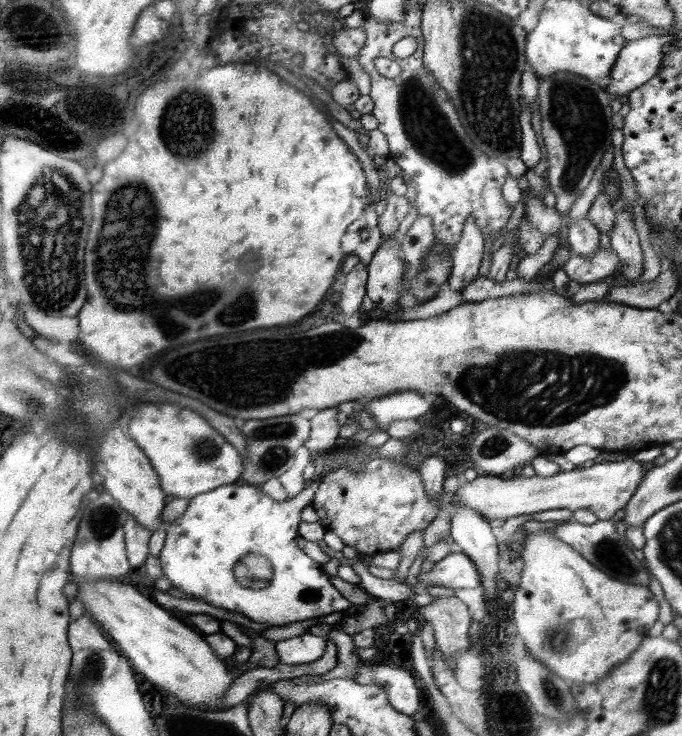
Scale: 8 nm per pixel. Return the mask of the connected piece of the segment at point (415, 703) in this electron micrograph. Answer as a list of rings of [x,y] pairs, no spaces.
[[[386,664],[372,666],[372,668],[362,668],[354,681],[356,684],[364,686],[380,686],[384,688],[386,696],[389,698],[388,704],[402,714],[416,718],[418,708],[420,708],[420,692],[414,684],[414,678],[410,672],[402,668],[390,668]]]

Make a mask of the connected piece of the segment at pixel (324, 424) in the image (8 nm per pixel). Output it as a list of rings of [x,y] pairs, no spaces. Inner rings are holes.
[[[337,407],[324,408],[311,418],[310,436],[305,442],[305,447],[313,454],[329,453],[338,440],[338,409]]]

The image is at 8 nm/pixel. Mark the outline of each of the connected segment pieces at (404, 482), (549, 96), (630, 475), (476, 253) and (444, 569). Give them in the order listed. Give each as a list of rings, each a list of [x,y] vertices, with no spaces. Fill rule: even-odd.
[[[362,455],[366,456],[365,463],[358,472],[350,472],[346,467],[336,467],[321,478],[311,507],[320,516],[319,522],[325,531],[334,532],[346,546],[354,548],[356,555],[372,557],[381,552],[400,550],[408,534],[415,530],[425,530],[440,512],[440,500],[444,491],[438,494],[437,499],[429,499],[419,472],[405,462]]]
[[[557,72],[539,79],[540,116],[542,117],[542,136],[546,145],[550,167],[548,171],[548,191],[556,197],[556,211],[568,215],[574,201],[589,186],[595,176],[602,156],[612,144],[612,109],[610,94],[600,85],[587,78]]]
[[[626,457],[623,461],[593,462],[583,468],[561,470],[554,476],[520,476],[513,479],[507,475],[498,477],[480,473],[474,480],[460,483],[452,504],[471,506],[489,522],[554,508],[568,508],[572,512],[586,508],[596,514],[598,520],[608,520],[626,506],[646,471],[640,461]]]
[[[473,216],[467,218],[460,235],[460,241],[451,252],[451,273],[449,287],[454,292],[462,292],[478,276],[484,249],[485,237],[480,227],[474,223]]]
[[[451,552],[446,558],[434,563],[429,573],[419,573],[419,582],[444,588],[474,588],[481,585],[479,570],[467,554]]]

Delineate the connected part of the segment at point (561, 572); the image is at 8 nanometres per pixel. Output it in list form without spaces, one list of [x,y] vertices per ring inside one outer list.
[[[539,530],[536,533],[528,534],[527,540],[523,546],[520,546],[520,553],[515,555],[520,556],[524,561],[523,571],[521,574],[520,582],[515,588],[515,601],[513,602],[513,622],[516,625],[516,634],[522,639],[526,651],[536,657],[540,663],[544,663],[552,673],[556,674],[556,677],[564,679],[570,684],[574,685],[594,685],[602,679],[606,679],[617,665],[622,665],[624,661],[628,660],[628,657],[640,647],[640,641],[648,636],[648,632],[654,622],[658,620],[658,601],[656,597],[650,592],[647,586],[628,584],[621,580],[616,580],[614,577],[608,576],[608,573],[602,572],[599,568],[596,568],[593,564],[590,564],[584,557],[580,556],[571,546],[568,546],[565,542],[558,540],[551,530]]]

